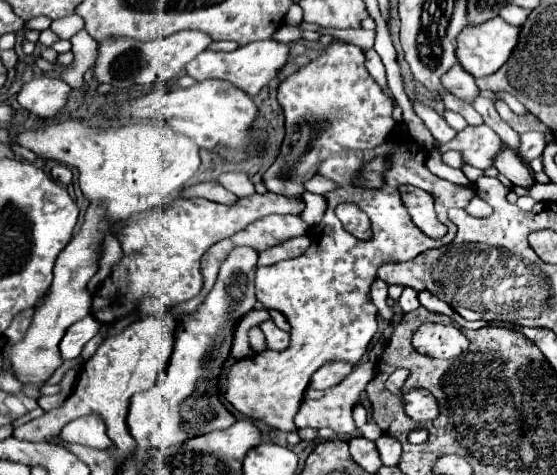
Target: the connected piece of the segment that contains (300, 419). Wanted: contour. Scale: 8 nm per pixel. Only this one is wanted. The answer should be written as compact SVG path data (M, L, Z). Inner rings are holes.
M366 361L366 363L358 365L340 385L327 389L322 399L318 399L318 401L304 399L300 411L296 413L296 427L298 429L302 429L302 427L316 427L316 429L330 427L338 435L352 435L356 431L356 425L352 421L352 405L359 400L362 391L365 391L368 385L368 381L374 377L374 373L376 373L374 363Z

